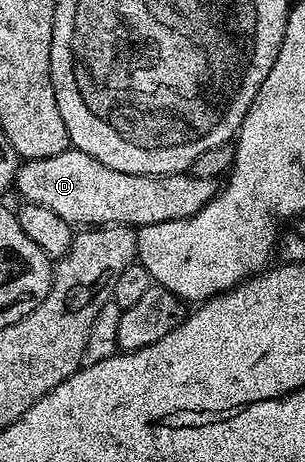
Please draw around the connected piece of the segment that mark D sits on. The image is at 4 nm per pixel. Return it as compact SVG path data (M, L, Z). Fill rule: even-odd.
M72 148L59 152L50 158L30 158L20 163L16 193L22 194L25 202L43 204L53 212L59 212L63 220L70 224L78 224L85 228L100 228L106 224L120 224L140 228L151 224L163 224L167 220L183 220L195 216L212 200L219 189L218 183L211 178L200 178L192 172L180 174L128 174L115 172L115 168L107 168L95 156L87 156L87 152Z

